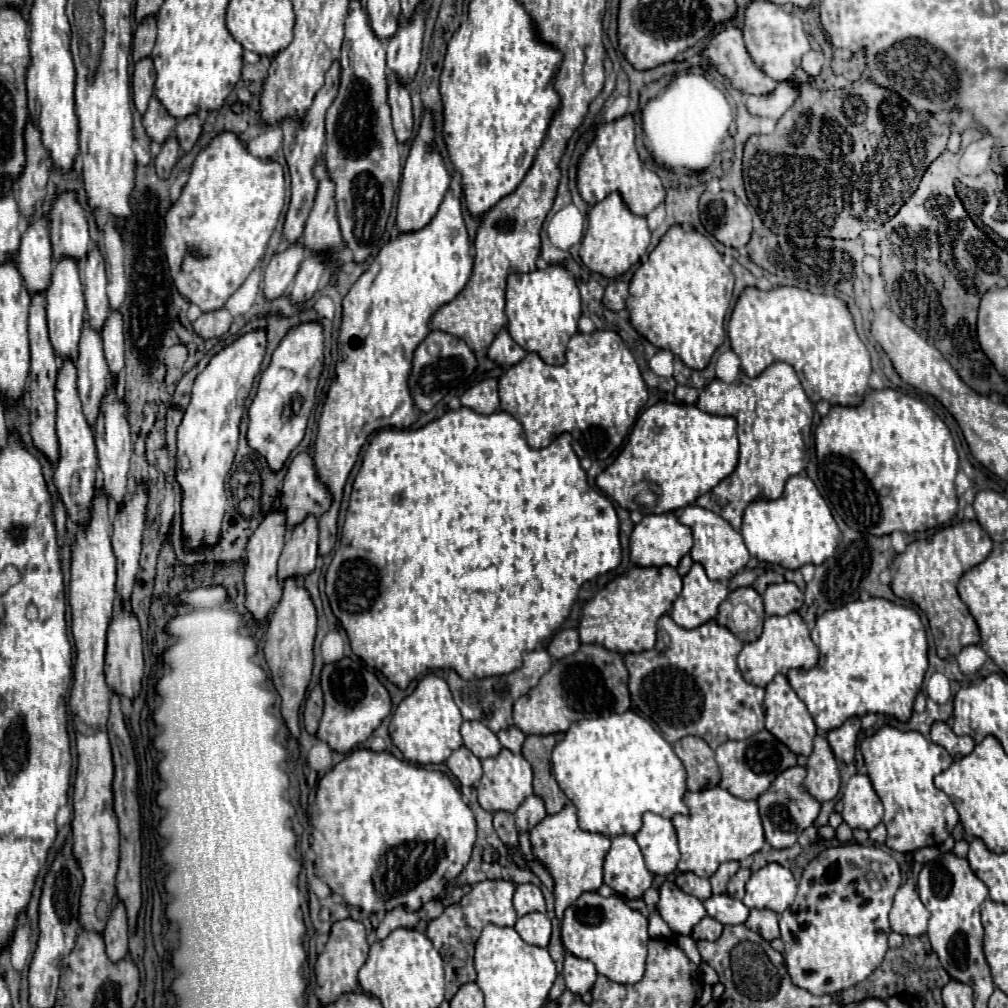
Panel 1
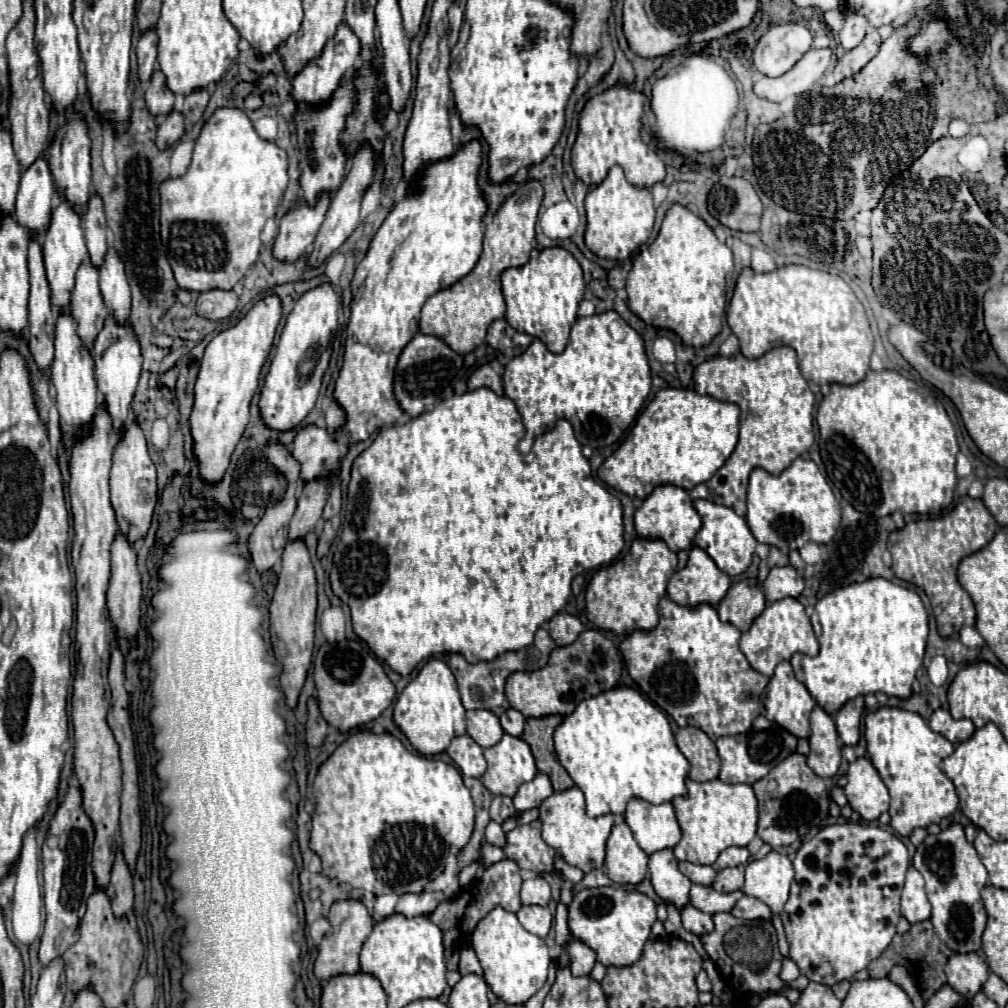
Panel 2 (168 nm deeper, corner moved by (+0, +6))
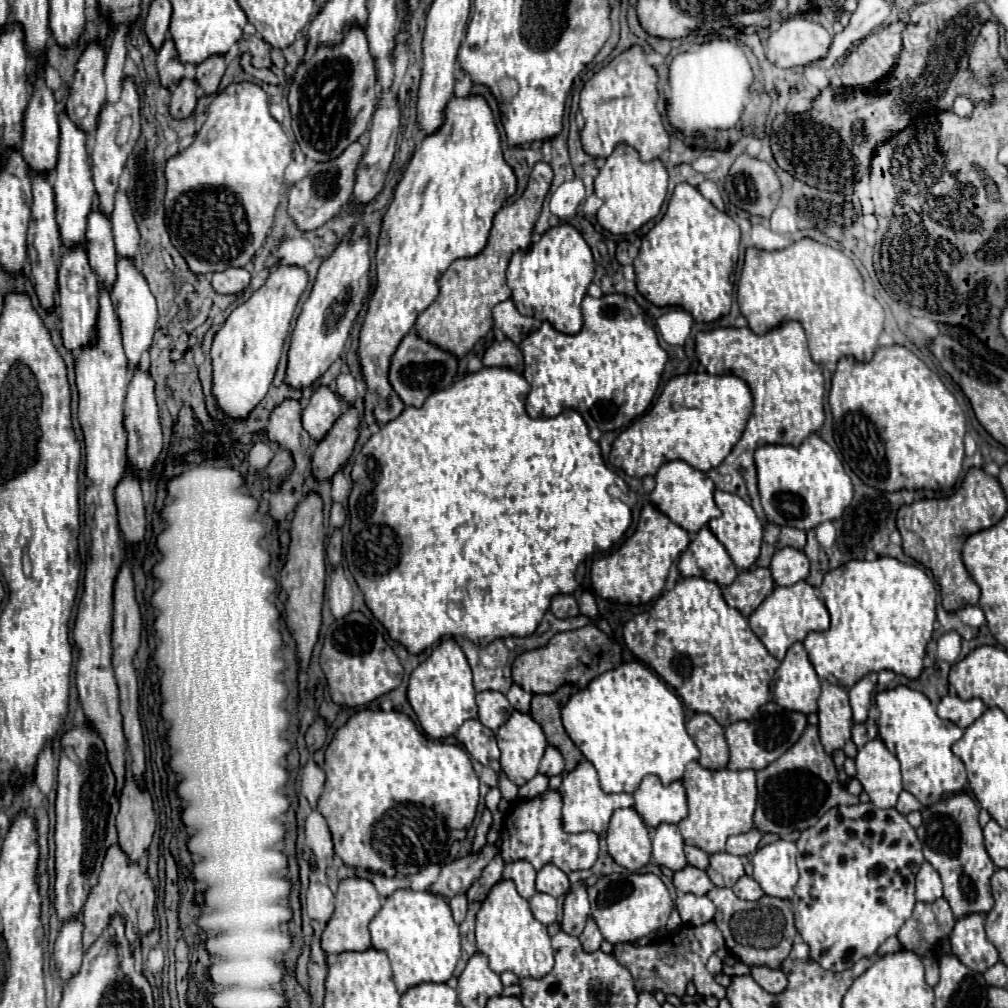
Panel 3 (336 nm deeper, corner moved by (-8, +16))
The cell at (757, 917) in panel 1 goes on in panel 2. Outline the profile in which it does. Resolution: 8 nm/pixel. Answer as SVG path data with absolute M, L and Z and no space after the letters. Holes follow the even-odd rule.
M742 896L742 898L734 904L732 914L734 914L736 918L742 918L742 920L756 920L756 918L766 918L766 920L770 920L770 918L772 918L770 908L768 908L764 902L756 900L756 898L750 898L750 896Z

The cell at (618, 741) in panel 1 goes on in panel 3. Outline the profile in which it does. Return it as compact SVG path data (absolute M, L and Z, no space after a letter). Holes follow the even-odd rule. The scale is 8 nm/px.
M624 662L594 678L584 690L576 692L562 708L562 722L570 740L578 746L588 762L594 764L600 786L606 794L628 792L632 794L644 776L654 774L662 784L682 780L688 762L698 760L700 752L684 726L684 706L680 698L642 662Z

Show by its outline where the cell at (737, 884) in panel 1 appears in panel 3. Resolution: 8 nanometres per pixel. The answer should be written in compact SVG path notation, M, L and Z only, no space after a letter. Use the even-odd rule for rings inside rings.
M718 852L710 856L710 868L706 872L716 886L734 886L744 876L744 864L740 856Z

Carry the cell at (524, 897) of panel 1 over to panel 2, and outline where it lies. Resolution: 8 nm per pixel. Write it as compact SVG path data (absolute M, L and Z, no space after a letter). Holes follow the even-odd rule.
M534 876L524 880L522 884L522 904L538 904L538 906L548 906L552 894L550 894L550 884L542 876Z

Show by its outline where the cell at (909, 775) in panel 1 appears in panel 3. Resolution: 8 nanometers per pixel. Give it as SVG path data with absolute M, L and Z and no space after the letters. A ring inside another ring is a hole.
M906 686L880 692L876 696L876 706L880 712L878 734L886 748L900 762L906 792L914 794L924 806L932 806L938 800L964 790L964 764L950 750L952 744L956 744L964 734L956 724L938 718L930 700L922 692L910 690Z

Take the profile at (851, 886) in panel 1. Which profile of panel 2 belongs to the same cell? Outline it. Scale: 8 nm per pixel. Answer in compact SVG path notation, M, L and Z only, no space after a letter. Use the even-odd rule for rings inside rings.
M844 822L822 828L812 840L804 842L794 860L796 878L792 882L790 898L782 912L784 932L790 944L790 958L798 964L808 980L820 984L836 984L852 978L878 958L896 934L900 920L900 894L904 876L910 866L910 856L900 838L892 830L860 822Z

